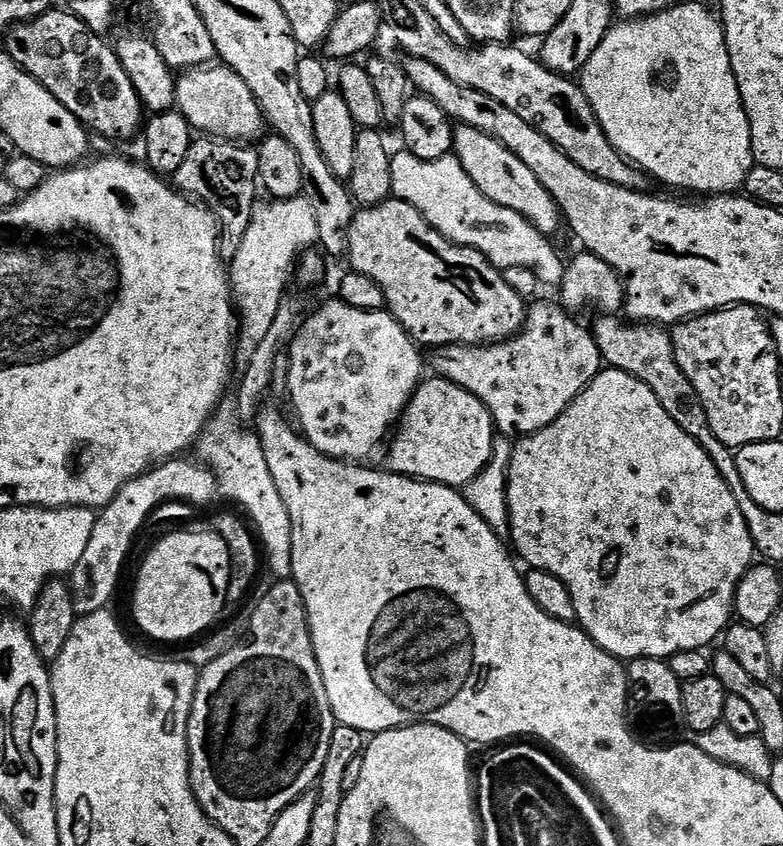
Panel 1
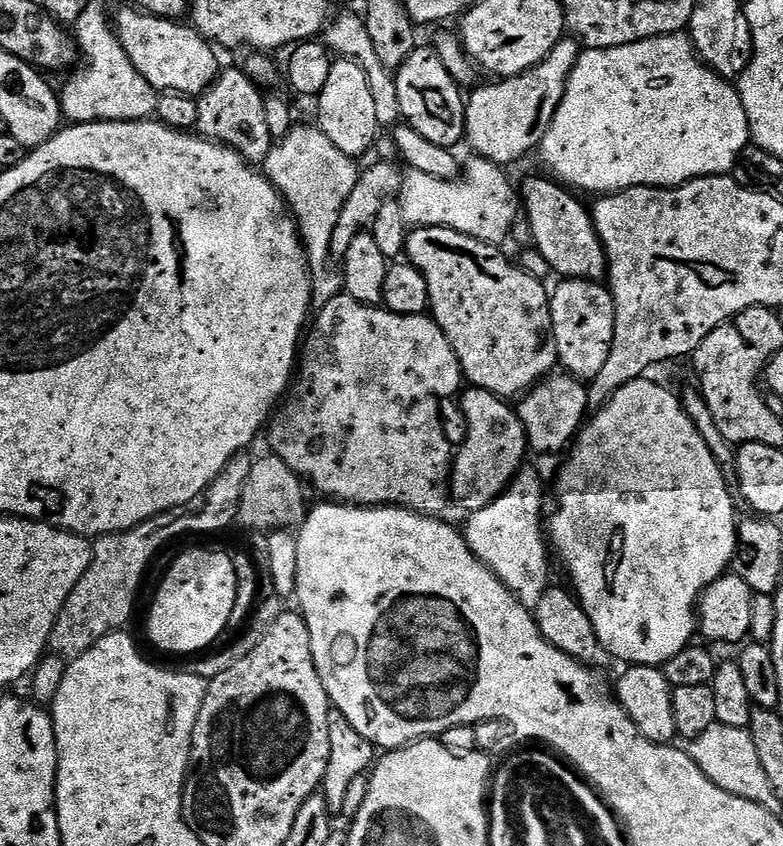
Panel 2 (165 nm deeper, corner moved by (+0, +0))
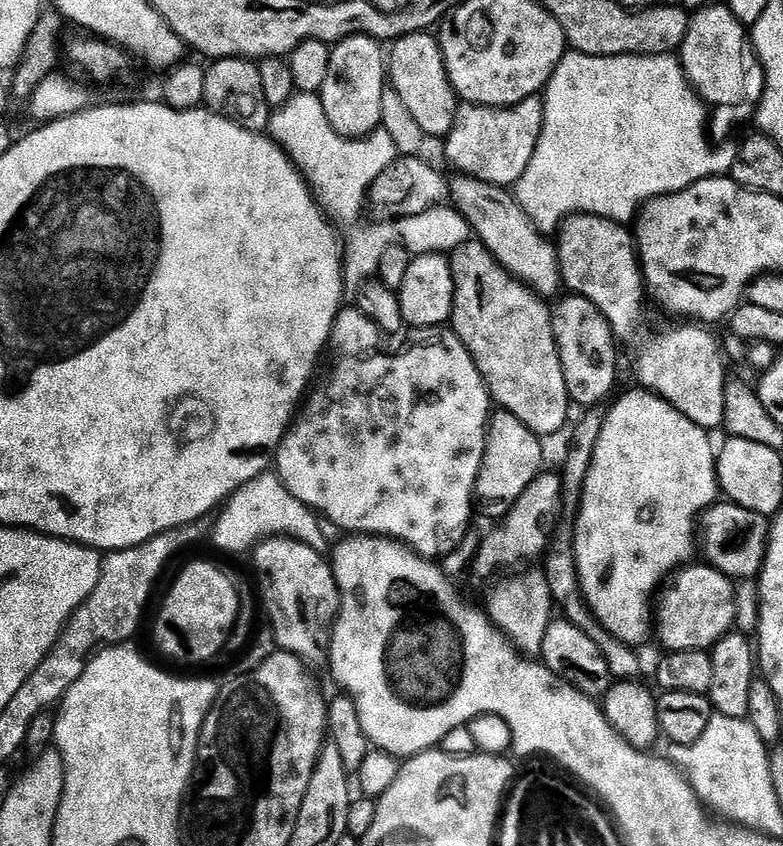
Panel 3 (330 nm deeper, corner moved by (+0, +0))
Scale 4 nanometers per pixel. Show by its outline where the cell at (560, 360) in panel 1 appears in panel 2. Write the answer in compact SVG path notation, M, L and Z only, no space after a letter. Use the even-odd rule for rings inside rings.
M552 374L541 380L518 404L524 437L528 440L531 451L563 453L573 443L576 433L585 423L584 411L590 408L588 389L581 381L567 374L556 375Z

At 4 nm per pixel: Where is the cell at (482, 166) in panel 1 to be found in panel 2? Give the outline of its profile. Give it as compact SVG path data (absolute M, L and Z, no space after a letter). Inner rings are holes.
M547 179L528 180L524 184L524 192L522 188L522 212L528 215L531 243L542 254L542 258L550 262L557 277L603 281L608 270L608 259L604 256L604 247L596 232L596 223L592 221L591 211L583 208L565 185L555 179Z

